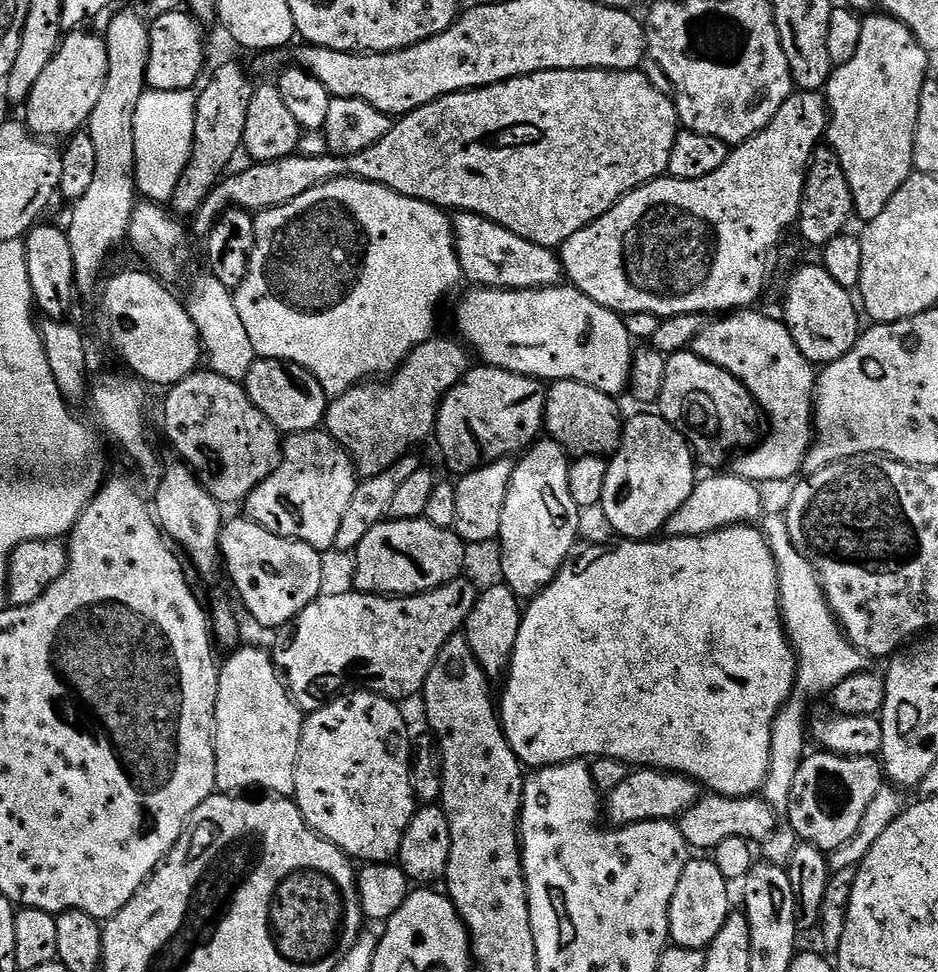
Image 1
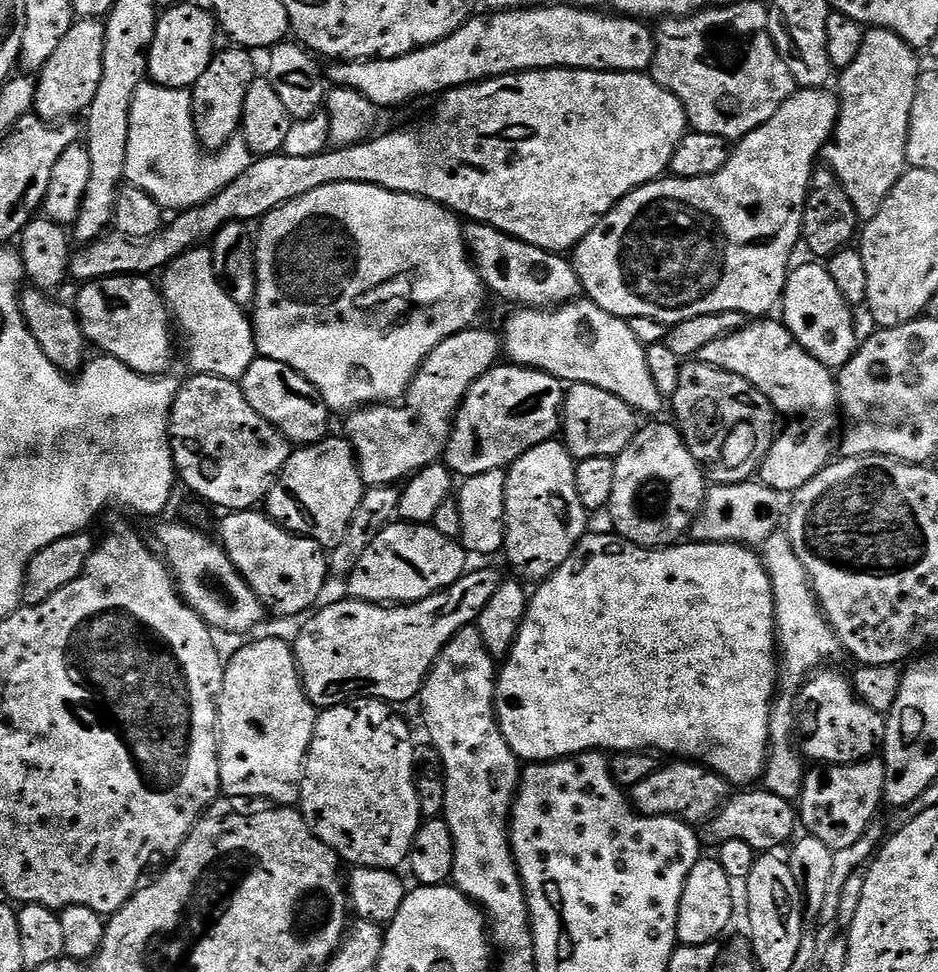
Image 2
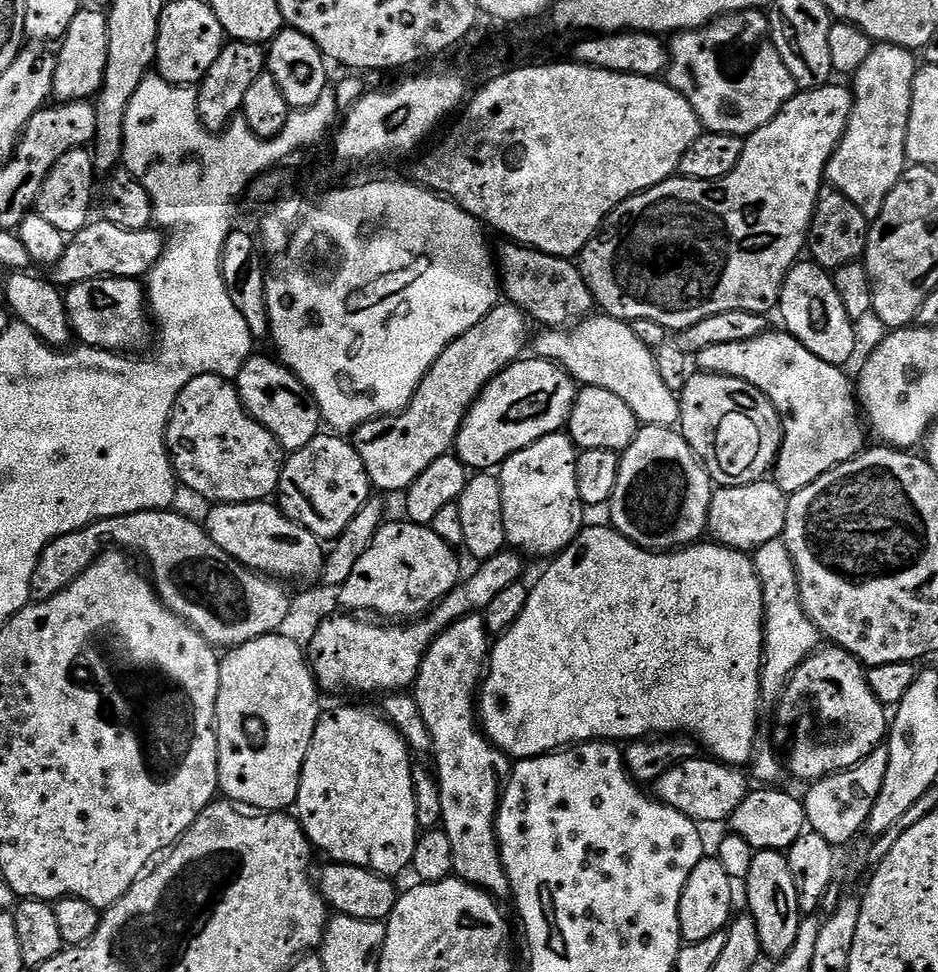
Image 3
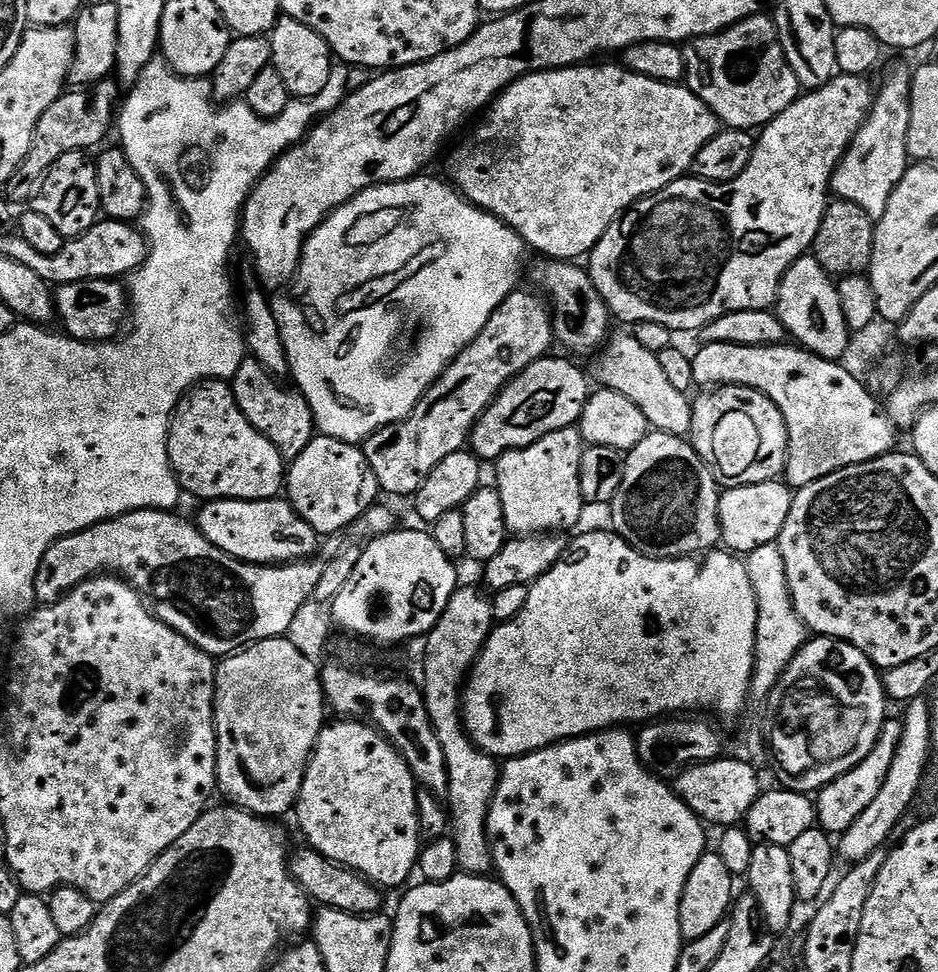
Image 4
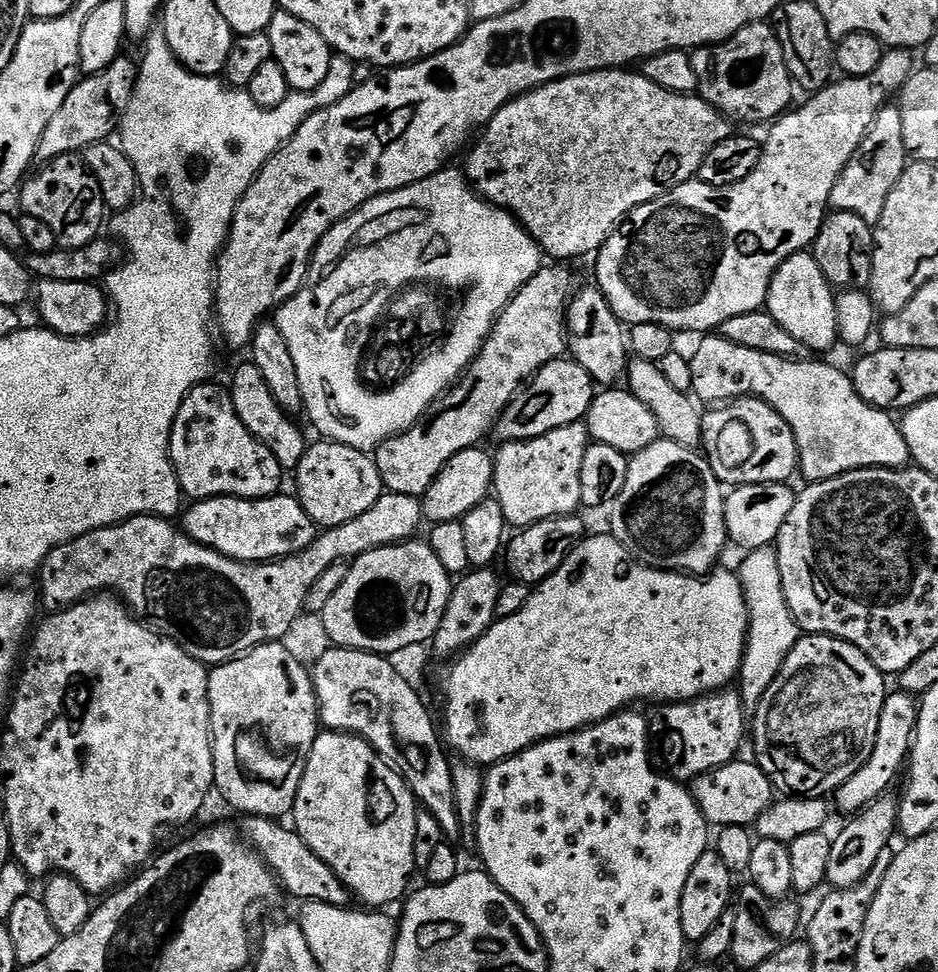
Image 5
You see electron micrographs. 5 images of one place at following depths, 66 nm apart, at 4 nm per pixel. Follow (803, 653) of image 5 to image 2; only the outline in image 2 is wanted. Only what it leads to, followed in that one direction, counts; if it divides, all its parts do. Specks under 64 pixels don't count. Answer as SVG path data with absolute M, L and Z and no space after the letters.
M820 670L804 681L796 697L796 732L798 751L805 761L820 766L839 766L867 760L881 747L884 738L885 717L870 710L856 699L852 681L840 672Z

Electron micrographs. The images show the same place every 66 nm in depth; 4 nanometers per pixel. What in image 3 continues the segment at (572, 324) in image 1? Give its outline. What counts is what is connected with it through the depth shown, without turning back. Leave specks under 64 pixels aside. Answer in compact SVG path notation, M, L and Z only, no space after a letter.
M593 314L567 330L544 330L534 340L535 355L559 364L572 375L577 385L610 390L634 410L641 425L653 424L676 428L680 422L680 398L662 382L658 374L656 353L634 334L631 323L615 320L607 314Z

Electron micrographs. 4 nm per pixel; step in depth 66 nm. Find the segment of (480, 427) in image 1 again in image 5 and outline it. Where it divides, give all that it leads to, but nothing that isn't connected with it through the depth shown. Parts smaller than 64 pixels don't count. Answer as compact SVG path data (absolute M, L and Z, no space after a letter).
M561 358L550 362L542 366L506 406L496 422L495 435L500 435L504 442L529 440L562 426L581 423L588 415L593 395L594 381L576 360Z

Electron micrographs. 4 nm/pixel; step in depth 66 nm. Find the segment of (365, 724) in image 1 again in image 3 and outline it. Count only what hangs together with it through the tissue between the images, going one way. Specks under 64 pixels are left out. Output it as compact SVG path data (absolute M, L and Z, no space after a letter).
M340 708L329 716L321 715L306 754L294 805L295 815L313 849L321 848L333 861L369 868L379 876L396 878L399 872L407 873L418 839L411 758L407 742L383 715L375 716L364 708Z

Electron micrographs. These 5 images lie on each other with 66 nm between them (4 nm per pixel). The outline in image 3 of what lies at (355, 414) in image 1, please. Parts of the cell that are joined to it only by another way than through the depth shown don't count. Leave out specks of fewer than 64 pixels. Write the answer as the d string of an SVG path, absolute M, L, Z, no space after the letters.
M501 302L496 305L495 308L490 310L490 314L486 318L482 318L482 322L478 322L478 326L474 326L470 330L466 330L466 334L462 334L462 338L458 338L446 348L442 350L442 354L438 358L438 362L434 362L432 369L426 374L426 378L422 378L422 382L418 386L418 390L414 394L414 398L408 403L407 408L402 412L397 412L395 416L382 416L379 420L372 420L368 424L364 424L363 427L357 428L354 433L354 443L358 454L362 458L362 462L366 466L368 471L368 481L372 484L373 489L379 490L380 488L384 492L400 492L403 493L412 485L418 478L418 474L422 474L422 470L426 470L426 466L430 466L430 462L434 462L438 458L449 455L453 451L456 436L460 432L462 422L466 418L466 414L472 408L472 404L482 394L484 389L493 378L502 370L506 370L515 364L517 360L521 359L525 355L524 347L529 347L530 336L528 340L528 324L530 325L529 317L519 308L516 304L511 302Z

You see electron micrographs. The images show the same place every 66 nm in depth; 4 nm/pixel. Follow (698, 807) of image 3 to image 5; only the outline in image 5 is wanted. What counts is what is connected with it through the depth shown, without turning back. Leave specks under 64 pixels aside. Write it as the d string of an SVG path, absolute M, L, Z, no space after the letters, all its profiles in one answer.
M737 758L731 760L726 766L718 766L718 770L712 770L691 781L690 791L696 799L696 805L700 808L704 819L709 825L717 829L729 828L730 826L742 826L748 828L755 825L756 819L774 803L774 789L770 778L760 769L760 765L751 759Z

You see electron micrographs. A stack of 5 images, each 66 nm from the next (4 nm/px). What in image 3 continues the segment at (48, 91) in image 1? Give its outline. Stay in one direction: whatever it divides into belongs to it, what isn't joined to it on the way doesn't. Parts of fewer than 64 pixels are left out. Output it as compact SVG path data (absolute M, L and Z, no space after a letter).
M88 6L81 7L80 12L74 14L74 22L70 22L70 30L59 45L52 96L61 104L68 104L71 100L91 101L104 84L109 46L107 15Z

